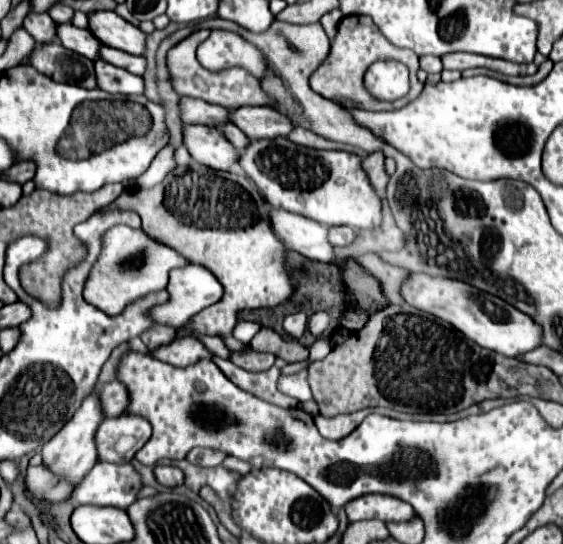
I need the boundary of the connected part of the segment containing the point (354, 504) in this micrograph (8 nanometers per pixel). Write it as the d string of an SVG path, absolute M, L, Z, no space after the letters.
M364 494L346 504L346 516L350 522L378 518L382 522L406 522L414 516L414 508L388 494Z

